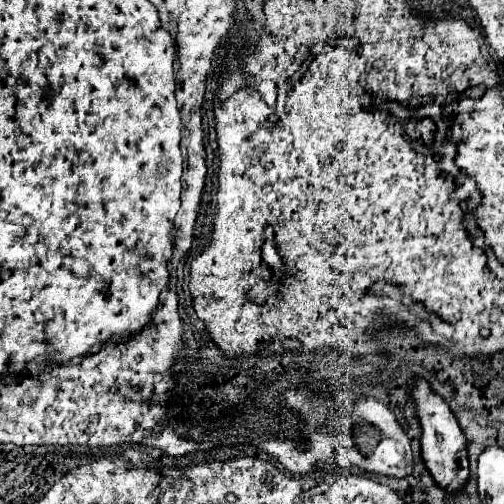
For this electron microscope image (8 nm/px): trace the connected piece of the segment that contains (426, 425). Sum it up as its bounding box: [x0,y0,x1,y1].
[412,377,470,493]

